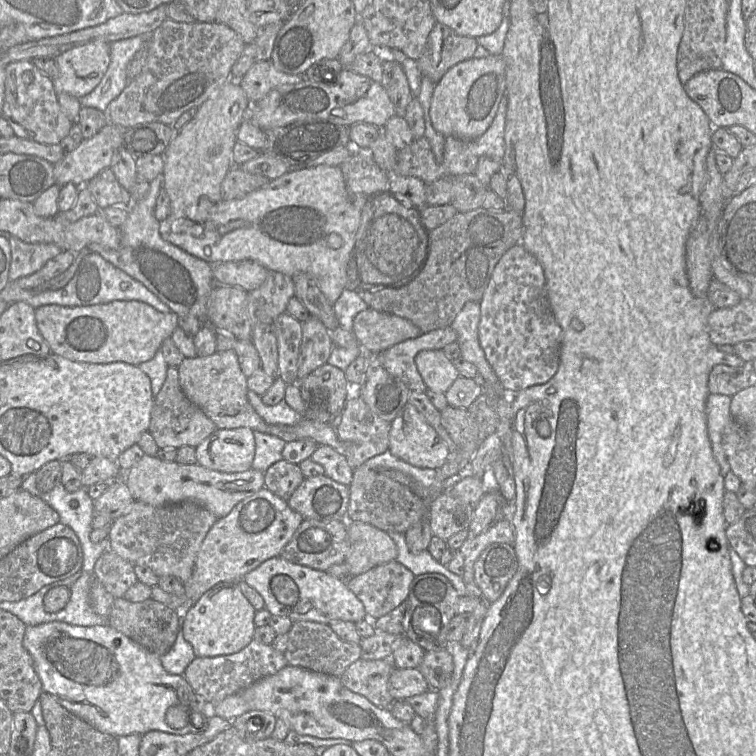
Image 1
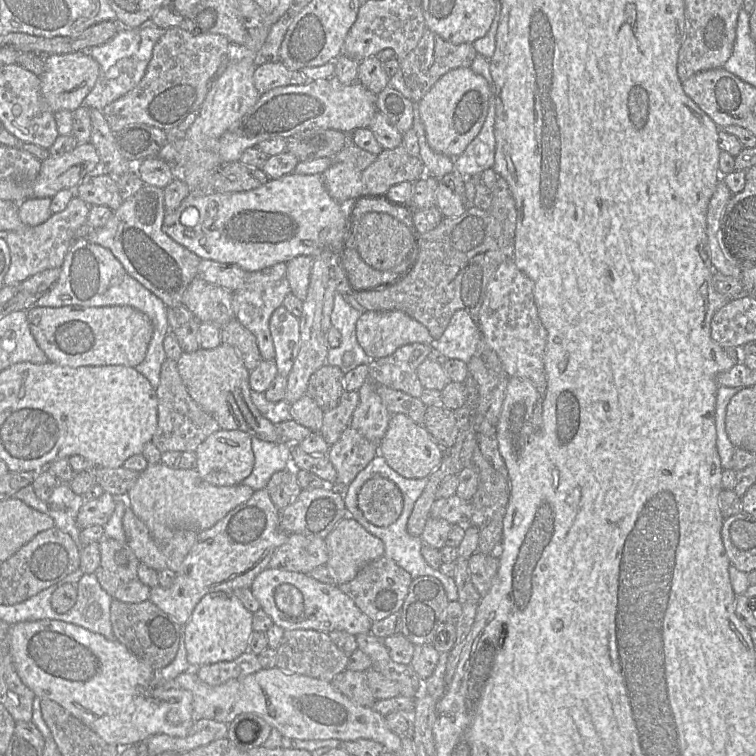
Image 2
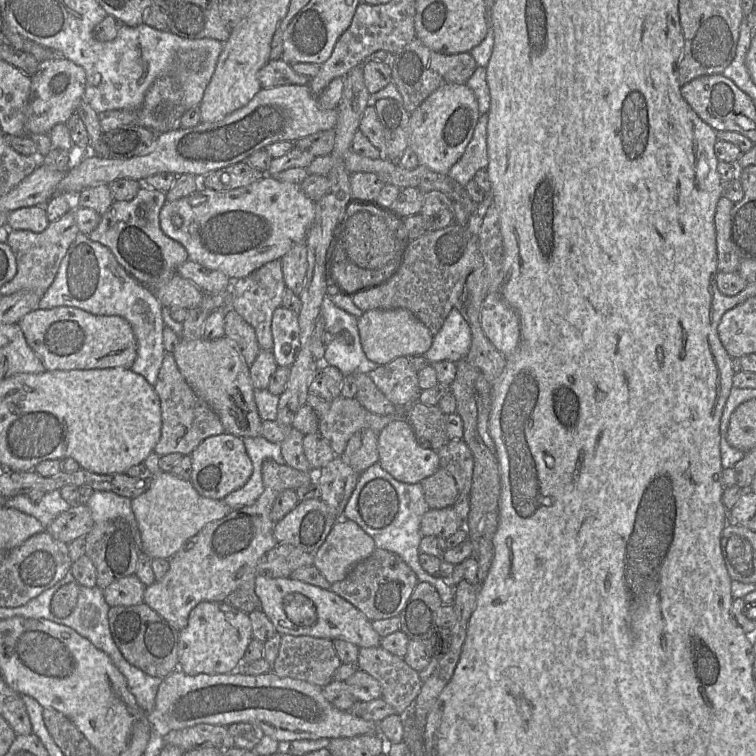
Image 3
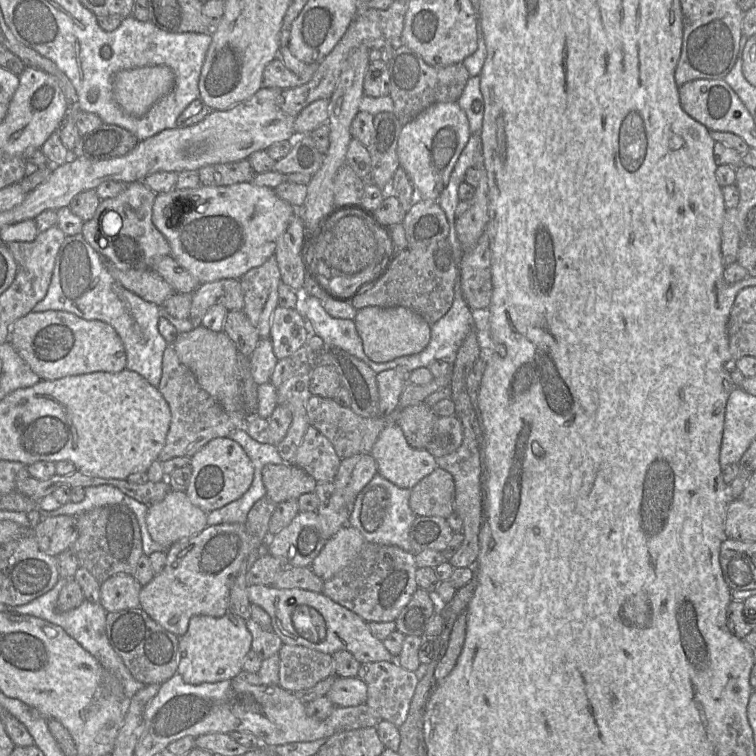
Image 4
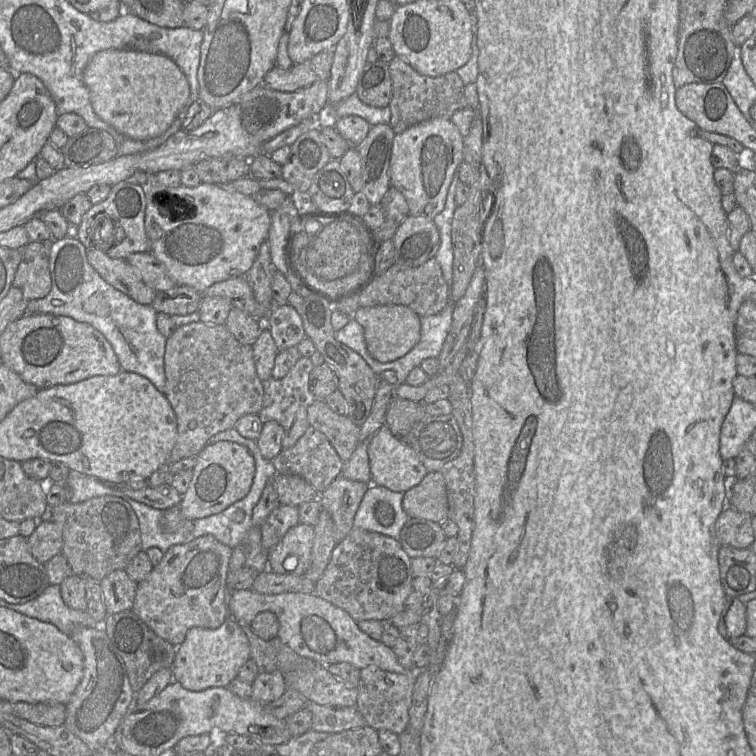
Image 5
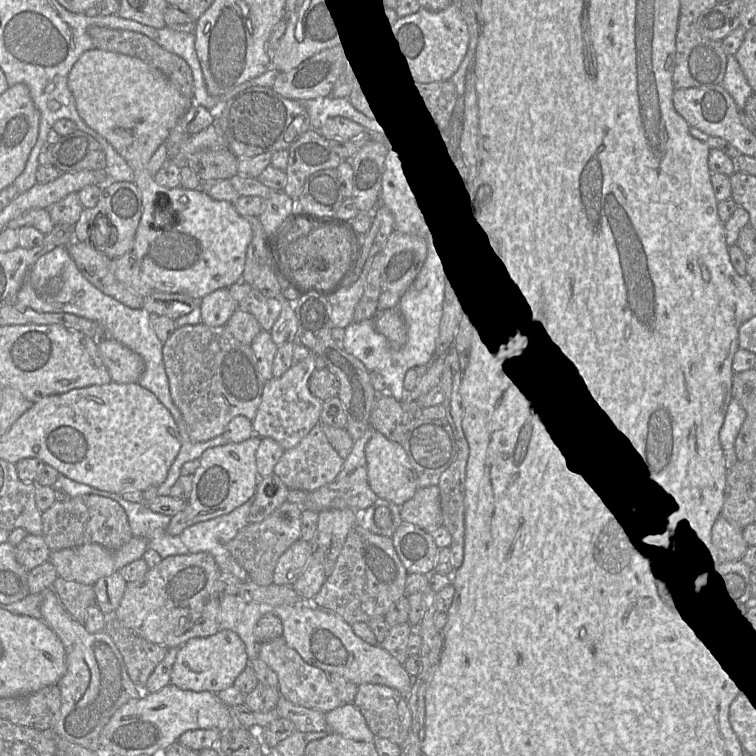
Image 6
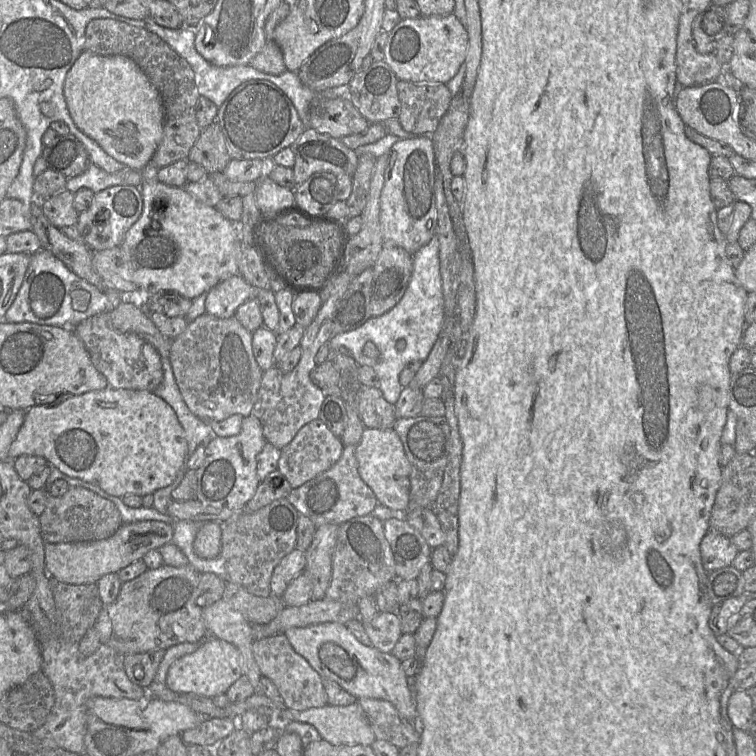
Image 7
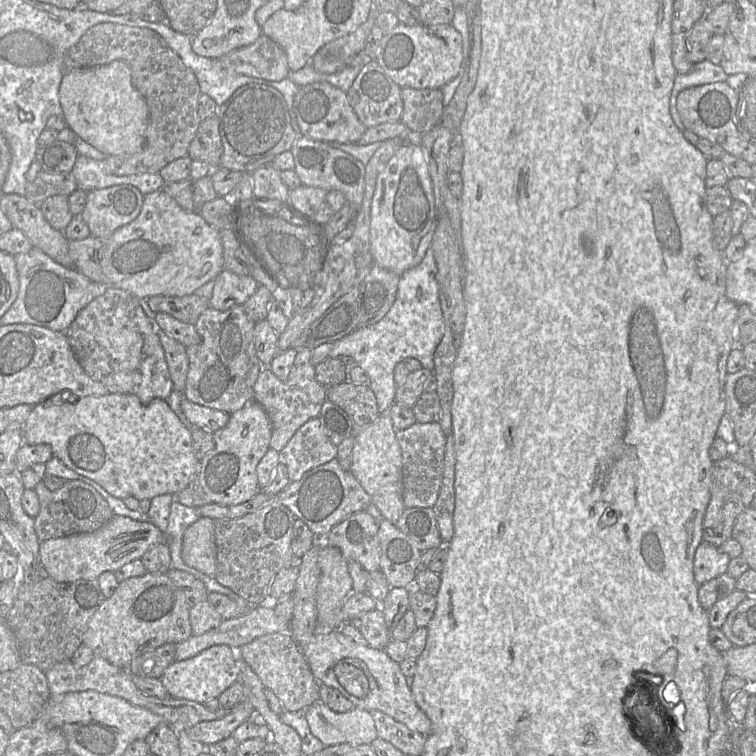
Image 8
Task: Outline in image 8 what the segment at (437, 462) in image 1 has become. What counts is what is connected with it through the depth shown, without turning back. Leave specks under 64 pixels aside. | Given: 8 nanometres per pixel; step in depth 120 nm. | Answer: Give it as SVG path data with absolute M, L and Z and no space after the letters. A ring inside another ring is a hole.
M388 413L381 414L374 423L357 429L351 463L351 473L369 494L381 517L393 524L405 510L402 499L402 453L396 432Z

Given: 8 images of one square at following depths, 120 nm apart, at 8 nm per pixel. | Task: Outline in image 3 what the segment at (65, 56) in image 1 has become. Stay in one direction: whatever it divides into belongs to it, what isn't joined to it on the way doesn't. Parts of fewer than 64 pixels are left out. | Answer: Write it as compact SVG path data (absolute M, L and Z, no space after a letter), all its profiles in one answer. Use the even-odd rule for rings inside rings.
M61 56L40 62L37 72L31 76L25 134L49 134L56 124L65 123L83 101L85 87L85 70L74 62Z

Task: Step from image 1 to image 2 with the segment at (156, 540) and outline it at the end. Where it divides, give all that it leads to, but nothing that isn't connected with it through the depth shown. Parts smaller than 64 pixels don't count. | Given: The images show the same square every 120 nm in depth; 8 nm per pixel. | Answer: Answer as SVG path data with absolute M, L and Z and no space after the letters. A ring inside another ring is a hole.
M128 506L122 519L126 543L139 561L156 571L169 569L177 572L193 547L201 531L176 529L166 545L158 545L147 526Z

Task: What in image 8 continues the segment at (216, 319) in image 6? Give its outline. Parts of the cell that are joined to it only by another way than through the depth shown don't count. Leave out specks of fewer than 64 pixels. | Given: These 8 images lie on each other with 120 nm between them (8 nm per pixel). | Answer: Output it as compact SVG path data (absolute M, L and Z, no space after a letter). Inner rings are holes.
M223 269L214 279L208 307L227 311L234 306L242 306L256 292L258 286L251 275L238 275Z

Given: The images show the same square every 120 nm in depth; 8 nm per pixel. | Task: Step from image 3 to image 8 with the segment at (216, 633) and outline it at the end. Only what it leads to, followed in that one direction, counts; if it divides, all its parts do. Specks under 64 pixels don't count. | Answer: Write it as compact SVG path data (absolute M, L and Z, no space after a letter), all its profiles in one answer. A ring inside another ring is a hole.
M227 645L211 646L192 658L174 661L165 669L160 679L171 697L203 704L218 698L224 690L239 680L236 650Z

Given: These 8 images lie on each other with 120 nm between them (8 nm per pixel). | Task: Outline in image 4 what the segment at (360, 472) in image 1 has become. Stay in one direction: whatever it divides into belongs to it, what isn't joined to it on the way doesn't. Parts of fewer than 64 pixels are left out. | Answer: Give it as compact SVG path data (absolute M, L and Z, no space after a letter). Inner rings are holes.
M368 483L361 492L362 498L362 510L360 514L360 521L362 526L368 531L373 532L377 530L382 524L388 510L389 510L389 493L383 487L372 487L366 493L364 493L365 488L369 485Z

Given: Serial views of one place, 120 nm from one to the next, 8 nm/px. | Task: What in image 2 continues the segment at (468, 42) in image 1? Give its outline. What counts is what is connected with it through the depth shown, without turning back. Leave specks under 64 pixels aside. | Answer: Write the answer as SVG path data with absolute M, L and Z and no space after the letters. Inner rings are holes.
M426 28L417 46L399 60L403 79L412 93L411 100L419 102L439 78L448 71L471 67L476 56L477 52L472 43L452 44Z

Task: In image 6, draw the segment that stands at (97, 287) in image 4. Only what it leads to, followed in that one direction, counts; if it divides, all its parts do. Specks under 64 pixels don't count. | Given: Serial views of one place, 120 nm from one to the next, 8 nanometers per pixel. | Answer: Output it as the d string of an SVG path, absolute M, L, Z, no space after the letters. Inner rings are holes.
M57 246L34 263L23 280L13 306L20 312L33 310L39 313L71 313L95 321L103 327L104 337L120 342L143 358L145 370L138 383L154 393L159 401L170 411L178 426L181 442L180 451L168 471L166 480L157 487L159 496L168 496L170 494L171 487L181 476L181 467L185 462L199 459L208 448L230 442L223 435L204 442L191 441L187 425L170 394L169 380L163 360L164 343L158 338L150 324L149 313L143 308L127 307L93 286L77 268L67 251L67 246Z

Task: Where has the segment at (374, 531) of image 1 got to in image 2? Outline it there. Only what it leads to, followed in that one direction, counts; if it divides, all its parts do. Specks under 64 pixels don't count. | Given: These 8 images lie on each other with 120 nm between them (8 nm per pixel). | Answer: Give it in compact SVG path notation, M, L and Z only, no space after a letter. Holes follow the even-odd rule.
M350 516L341 519L324 540L329 555L325 565L338 585L353 580L366 564L382 557L385 552L383 542Z

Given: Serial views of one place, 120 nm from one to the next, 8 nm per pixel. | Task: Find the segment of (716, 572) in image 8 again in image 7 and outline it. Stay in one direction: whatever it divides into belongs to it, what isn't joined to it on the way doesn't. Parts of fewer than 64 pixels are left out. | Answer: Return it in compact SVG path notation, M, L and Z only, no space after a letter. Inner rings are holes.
M711 529L700 543L701 560L707 573L732 565L738 552L730 538Z

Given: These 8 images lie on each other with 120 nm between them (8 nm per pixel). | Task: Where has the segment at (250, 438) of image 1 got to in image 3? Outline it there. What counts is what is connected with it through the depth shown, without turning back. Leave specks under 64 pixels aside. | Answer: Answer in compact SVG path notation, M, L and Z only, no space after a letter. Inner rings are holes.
M226 432L204 439L190 456L190 481L196 491L207 498L223 500L231 492L243 487L253 473L252 461L246 452L243 438Z

